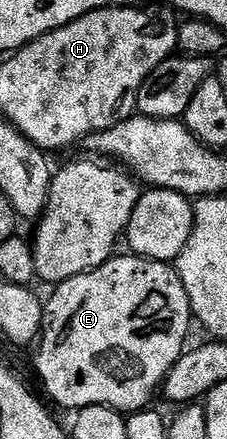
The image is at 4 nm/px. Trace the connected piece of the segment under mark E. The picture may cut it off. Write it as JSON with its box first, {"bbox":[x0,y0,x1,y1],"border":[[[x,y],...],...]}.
{"bbox":[34,253,192,413],"border":[[[121,253],[115,254],[104,265],[100,265],[91,271],[80,273],[68,281],[57,284],[57,286],[51,290],[54,292],[51,293],[50,299],[48,295],[48,298],[45,300],[46,316],[42,322],[42,334],[36,344],[36,350],[38,350],[38,352],[34,355],[34,371],[38,374],[38,379],[42,382],[43,389],[46,390],[47,396],[45,395],[45,398],[49,400],[55,408],[67,407],[71,413],[77,412],[83,407],[92,406],[111,407],[123,413],[145,411],[153,404],[150,402],[153,401],[154,394],[156,396],[159,394],[162,384],[166,382],[166,374],[170,372],[172,365],[176,365],[176,361],[182,356],[182,352],[187,350],[188,342],[186,343],[186,338],[190,335],[192,312],[190,302],[188,301],[188,293],[180,281],[177,270],[169,263],[152,261],[151,259],[141,259],[141,257],[133,253],[125,254],[126,255],[121,255]]]}

